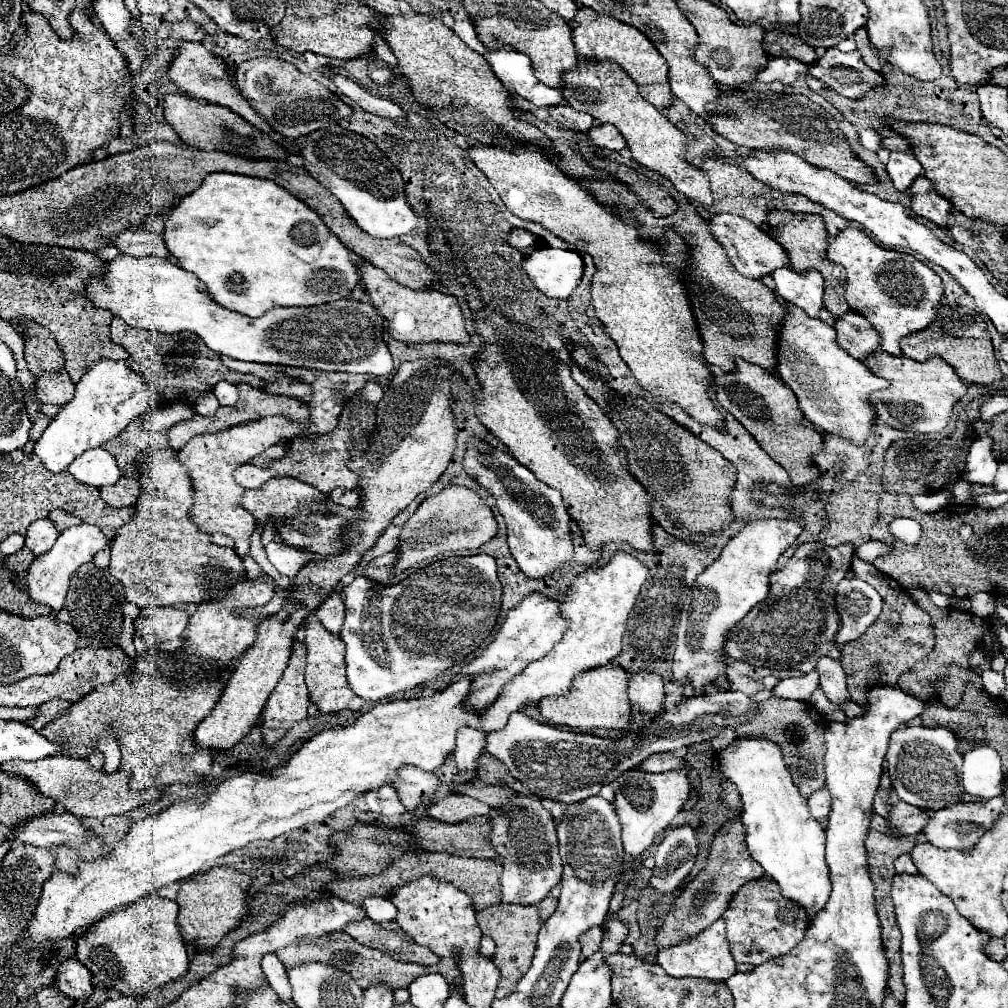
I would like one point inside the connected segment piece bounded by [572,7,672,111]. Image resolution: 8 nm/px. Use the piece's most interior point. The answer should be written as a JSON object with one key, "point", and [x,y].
{"point":[597,38]}

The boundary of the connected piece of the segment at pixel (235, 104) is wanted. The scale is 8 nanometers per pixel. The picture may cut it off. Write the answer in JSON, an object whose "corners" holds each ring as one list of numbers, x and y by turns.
{"corners":[[180,41,180,47,174,53,172,65,168,69,168,77,174,85,178,85,178,89,182,89,188,95,194,95,196,99,206,99,210,103,218,103,218,105,226,105,230,107,234,113,238,113,240,117,244,117,246,121,250,121,258,131,274,137,276,131,272,131,272,127,268,127,266,119,258,115,258,111,254,111,250,107,250,103,240,95,240,89,236,87,236,77,234,71,228,67,228,63,222,57,216,57,212,51,208,51,204,47,204,43,200,41]]}

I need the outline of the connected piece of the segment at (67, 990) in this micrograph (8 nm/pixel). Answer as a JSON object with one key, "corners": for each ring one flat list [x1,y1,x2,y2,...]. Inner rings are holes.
{"corners":[[76,957,60,965,60,975,56,979,56,985,64,995,70,995,70,999,74,999,76,1003,84,1003,88,995,94,993,92,973,80,961,76,961]]}

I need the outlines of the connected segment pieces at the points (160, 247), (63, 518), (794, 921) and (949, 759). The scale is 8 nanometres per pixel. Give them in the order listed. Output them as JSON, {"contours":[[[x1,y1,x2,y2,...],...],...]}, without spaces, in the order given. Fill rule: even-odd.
{"contours":[[[156,217,156,229,154,231,146,231,146,229,138,229,138,231,124,231,122,235,118,235,114,239,114,245,132,257,162,257,162,259,170,259,168,255,168,247,164,243,164,231,162,231,162,217]],[[60,509,52,511,48,517,54,521,54,525,58,527,58,531,64,531,66,527,72,527,72,525,78,525,80,523,80,519,72,517,72,515,68,515,66,511,60,511]],[[762,875,760,879,746,883,730,899,730,905,724,911,722,919,726,923,732,957,738,963,752,963,752,965,760,965,768,959,786,955,802,941,808,927,804,909,788,899,782,899,778,885,772,879,768,879,768,875]],[[906,727,898,729,890,737,890,747,886,753,886,769,878,795,874,799,874,811,882,817,890,817,890,787,898,797,910,805,920,809,944,809,958,801,962,801,964,787,962,787,962,755,956,749,956,737,950,729,944,727]]]}

